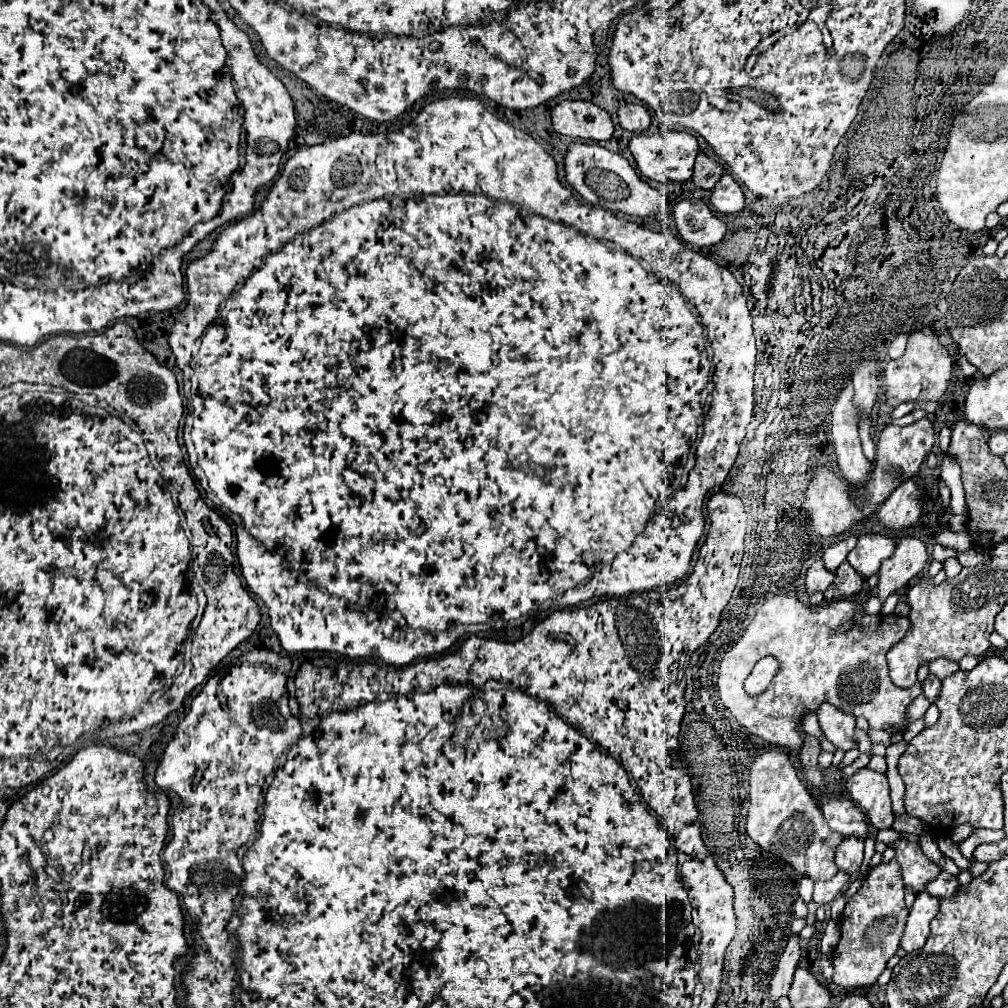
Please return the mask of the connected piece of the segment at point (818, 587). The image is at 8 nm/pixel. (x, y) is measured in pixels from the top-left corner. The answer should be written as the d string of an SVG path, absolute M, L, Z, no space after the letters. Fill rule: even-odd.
M819 559L819 561L815 561L815 563L809 567L809 571L807 571L807 583L805 583L805 589L807 589L807 593L825 591L825 589L831 585L833 579L835 579L835 573L827 571L825 565L823 565L823 561Z

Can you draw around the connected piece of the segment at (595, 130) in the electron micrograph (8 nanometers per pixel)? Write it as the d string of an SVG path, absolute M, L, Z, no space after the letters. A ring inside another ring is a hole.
M561 101L551 111L551 119L561 135L593 141L607 141L613 135L609 113L591 101Z

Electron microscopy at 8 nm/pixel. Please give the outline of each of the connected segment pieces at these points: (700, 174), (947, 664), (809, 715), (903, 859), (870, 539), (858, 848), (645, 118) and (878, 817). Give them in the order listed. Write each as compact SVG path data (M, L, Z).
M705 153L697 155L695 173L693 173L693 183L697 187L701 187L701 189L713 189L721 175L723 175L723 167L715 159L707 157Z
M935 659L935 661L929 661L929 673L939 677L939 679L945 679L953 673L959 671L959 663L953 663L953 661L947 661L947 659Z
M805 711L805 713L803 713L803 729L805 729L807 733L815 735L815 737L821 735L819 725L817 725L817 715L815 715L813 711Z
M897 847L895 859L901 865L905 885L913 887L915 893L921 893L925 889L925 883L942 870L937 864L929 861L917 847Z
M865 533L859 537L855 549L849 551L847 561L867 579L879 571L881 561L895 553L895 539L889 535Z
M845 837L843 843L837 847L835 863L837 863L839 871L845 871L847 875L853 877L863 863L863 841Z
M627 103L619 109L619 123L623 129L639 133L651 125L651 113L641 103Z
M869 767L859 769L847 779L847 791L853 801L867 813L875 829L889 829L895 821L889 799L889 783L885 773Z

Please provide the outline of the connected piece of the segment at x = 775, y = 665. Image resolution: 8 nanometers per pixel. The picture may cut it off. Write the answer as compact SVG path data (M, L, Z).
M769 655L769 657L759 659L757 665L753 667L753 671L751 671L744 682L746 692L751 695L751 697L761 695L761 693L769 687L771 679L777 675L777 671L779 671L779 661L777 661L775 657Z

